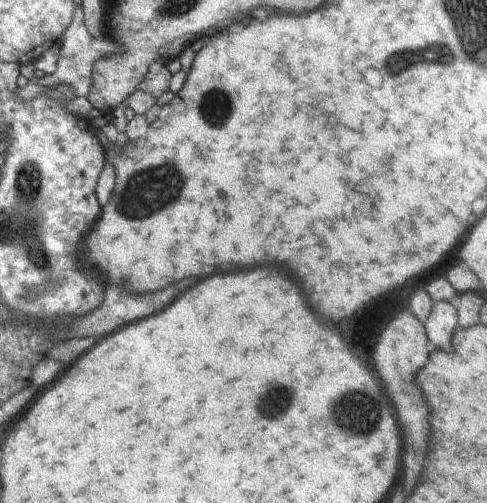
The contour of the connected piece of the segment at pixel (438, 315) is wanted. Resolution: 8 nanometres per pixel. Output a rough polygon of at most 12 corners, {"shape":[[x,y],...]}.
{"shape":[[434,302],[423,323],[431,348],[450,352],[459,328],[457,308]]}

